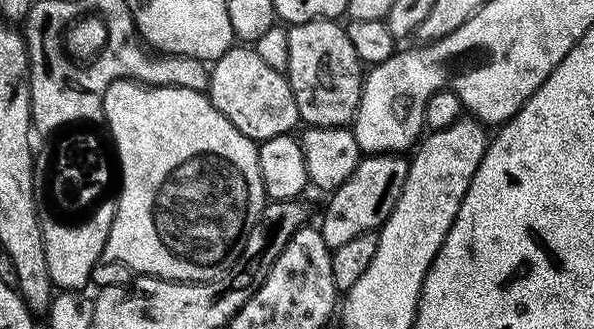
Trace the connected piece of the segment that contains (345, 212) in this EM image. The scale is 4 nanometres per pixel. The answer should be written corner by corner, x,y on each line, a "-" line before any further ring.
370,153
359,158
356,169
329,196
330,204
326,207
326,220
320,223
324,241
330,248
352,241
365,231
374,231
392,213
398,200
398,194
406,180
407,160
398,153

